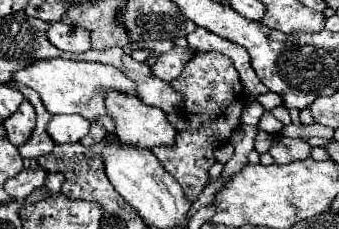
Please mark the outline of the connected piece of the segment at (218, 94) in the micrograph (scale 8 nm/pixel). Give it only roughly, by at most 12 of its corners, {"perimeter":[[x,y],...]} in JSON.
{"perimeter":[[194,54],[170,82],[186,130],[160,164],[196,202],[214,150],[246,106],[224,54]]}

